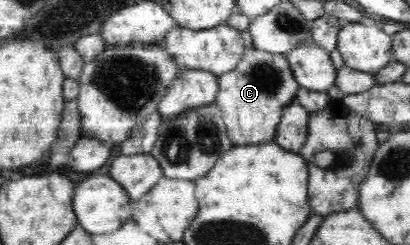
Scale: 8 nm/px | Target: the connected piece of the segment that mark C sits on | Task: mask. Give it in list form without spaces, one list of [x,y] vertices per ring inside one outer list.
[[[255,47],[243,52],[243,57],[235,69],[219,76],[219,87],[215,103],[223,112],[229,139],[235,146],[273,142],[283,111],[295,102],[300,89],[287,56]]]

